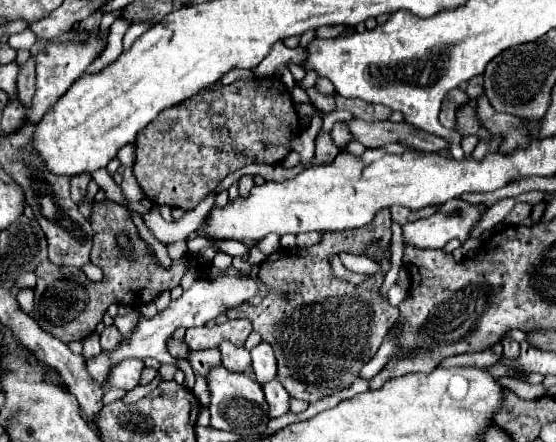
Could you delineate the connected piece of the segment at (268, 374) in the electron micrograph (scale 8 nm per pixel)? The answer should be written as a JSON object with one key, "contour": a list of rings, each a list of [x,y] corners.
{"contour":[[[261,342],[251,350],[251,368],[255,372],[255,378],[259,384],[267,384],[277,376],[277,362],[271,346],[267,342]]]}

